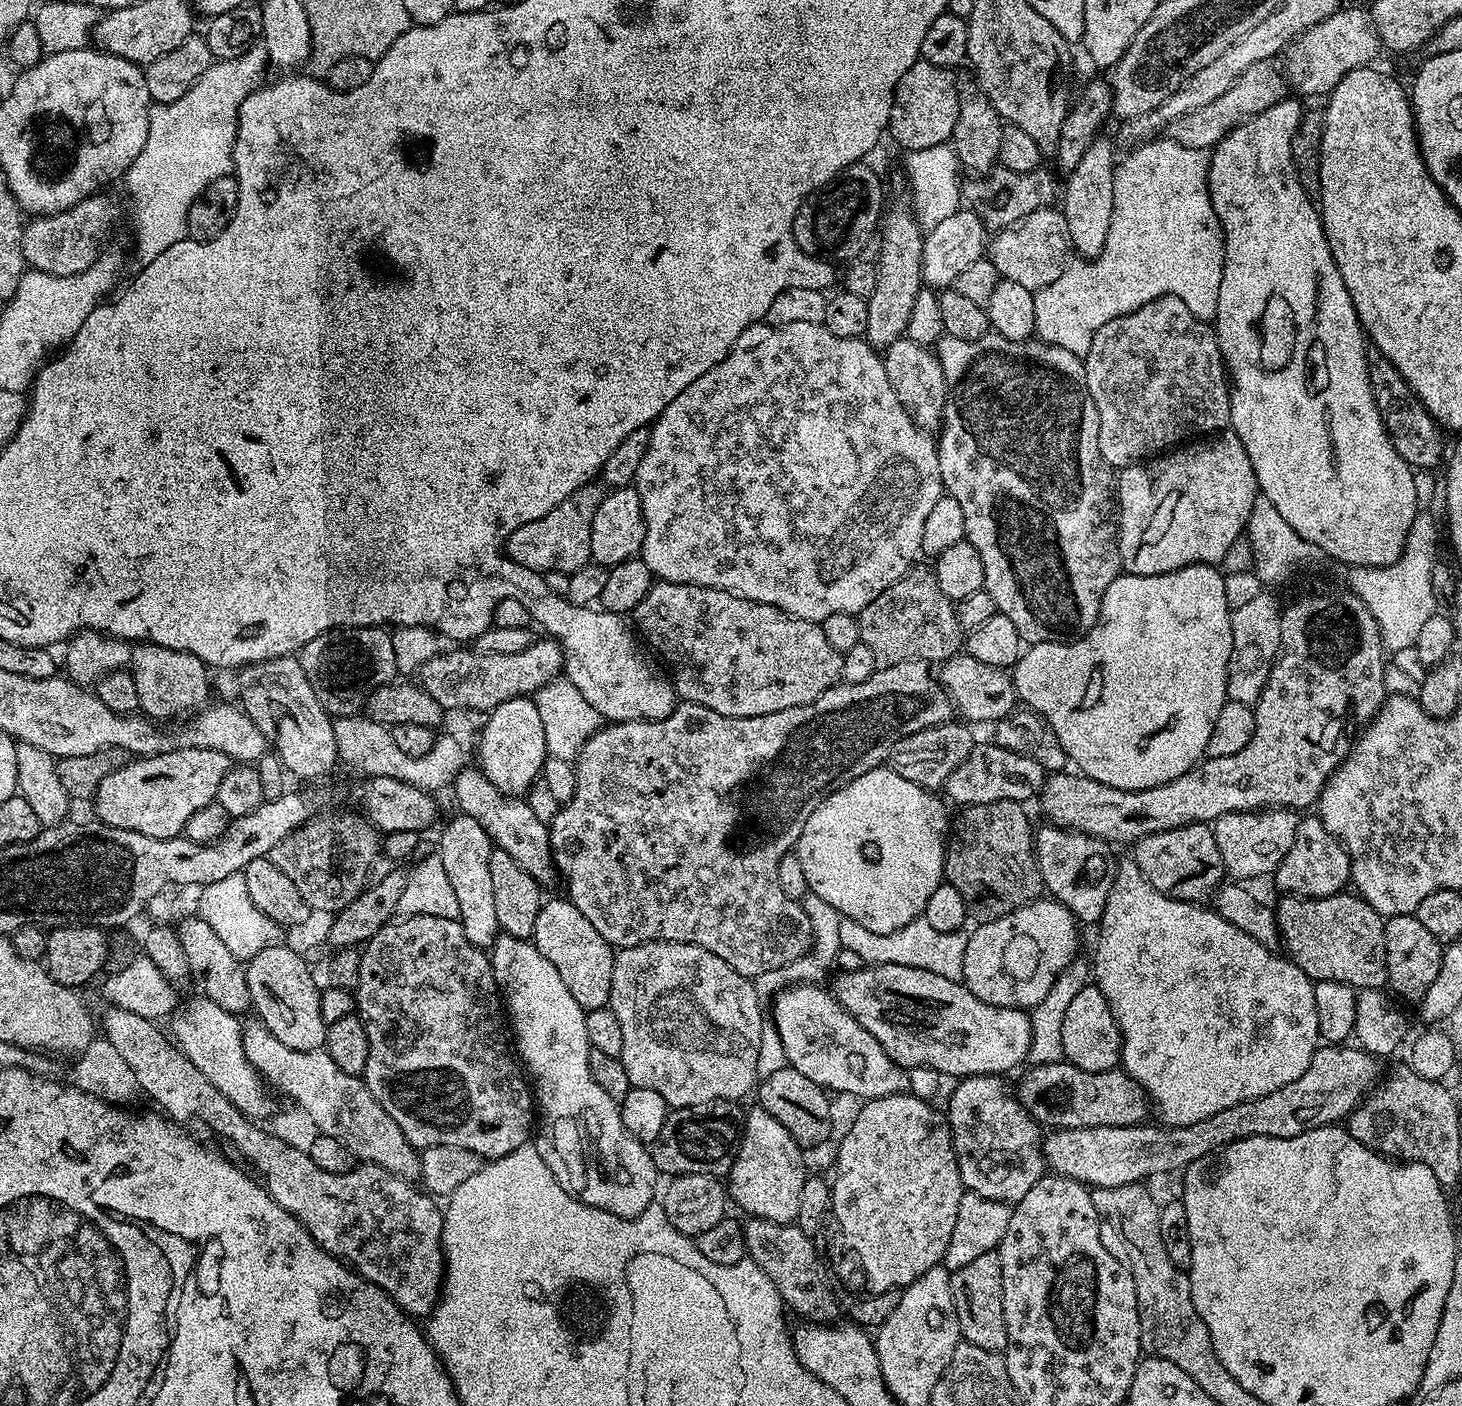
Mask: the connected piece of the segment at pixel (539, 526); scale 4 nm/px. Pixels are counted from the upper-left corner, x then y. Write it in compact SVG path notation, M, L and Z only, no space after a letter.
M599 483L583 484L570 498L558 502L550 514L534 518L509 534L506 541L506 555L518 566L526 566L538 573L574 573L592 560L590 554L590 525L594 522L594 510L602 502L606 492Z

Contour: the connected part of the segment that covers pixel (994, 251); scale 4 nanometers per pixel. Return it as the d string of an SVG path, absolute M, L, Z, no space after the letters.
M1059 207L1034 210L1019 224L1014 224L1010 228L1001 228L993 236L996 237L993 240L991 237L986 244L987 259L991 260L1003 279L1019 282L1033 294L1039 288L1045 288L1050 286L1050 282L1055 282L1070 263L1068 227L1063 211Z

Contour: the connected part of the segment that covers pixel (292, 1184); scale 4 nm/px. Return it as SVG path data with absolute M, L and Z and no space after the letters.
M115 1006L107 1010L109 1012L104 1016L104 1024L102 1020L102 1036L122 1054L124 1061L134 1072L139 1091L145 1092L163 1115L181 1126L205 1124L214 1135L229 1140L252 1163L251 1171L259 1177L270 1195L278 1202L278 1206L285 1208L291 1216L298 1217L321 1248L326 1249L332 1256L340 1257L362 1279L377 1284L409 1316L431 1316L440 1301L444 1282L444 1214L441 1205L436 1205L439 1203L427 1191L413 1186L404 1177L396 1176L377 1164L361 1163L346 1174L330 1174L326 1170L318 1170L318 1166L314 1166L314 1162L308 1157L307 1151L287 1145L282 1139L272 1136L267 1127L244 1115L230 1098L226 1098L226 1094L222 1094L222 1090L218 1090L218 1086L214 1086L214 1082L210 1082L202 1071L194 1066L190 1058L184 1056L167 1035L164 1037L155 1028L152 1020Z

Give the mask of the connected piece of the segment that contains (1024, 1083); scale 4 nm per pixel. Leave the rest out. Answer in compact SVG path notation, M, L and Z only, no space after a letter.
M1061 1062L1058 1064L1032 1064L1029 1072L1020 1080L1020 1085L1014 1088L1015 1097L1022 1107L1048 1130L1057 1128L1093 1128L1094 1126L1118 1126L1119 1128L1135 1128L1143 1125L1150 1113L1150 1101L1134 1078L1130 1078L1119 1067L1105 1072L1087 1072L1078 1066Z

